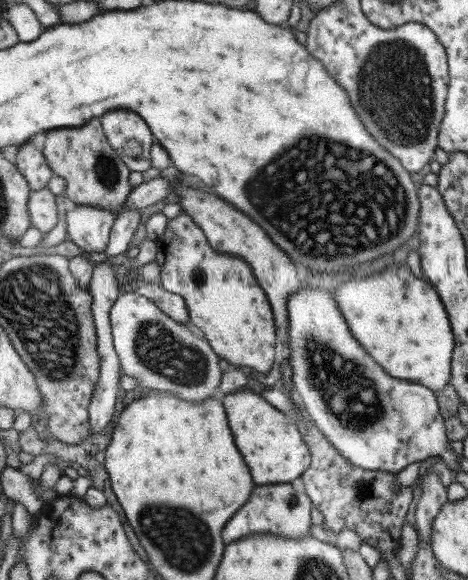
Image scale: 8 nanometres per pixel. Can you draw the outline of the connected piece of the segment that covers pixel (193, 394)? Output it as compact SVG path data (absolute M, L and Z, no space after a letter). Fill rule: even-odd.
M137 291L121 293L110 317L122 372L137 378L141 387L151 391L174 392L179 398L193 402L203 402L220 394L224 375L219 366L221 357L207 338L192 325L170 318L154 299Z

